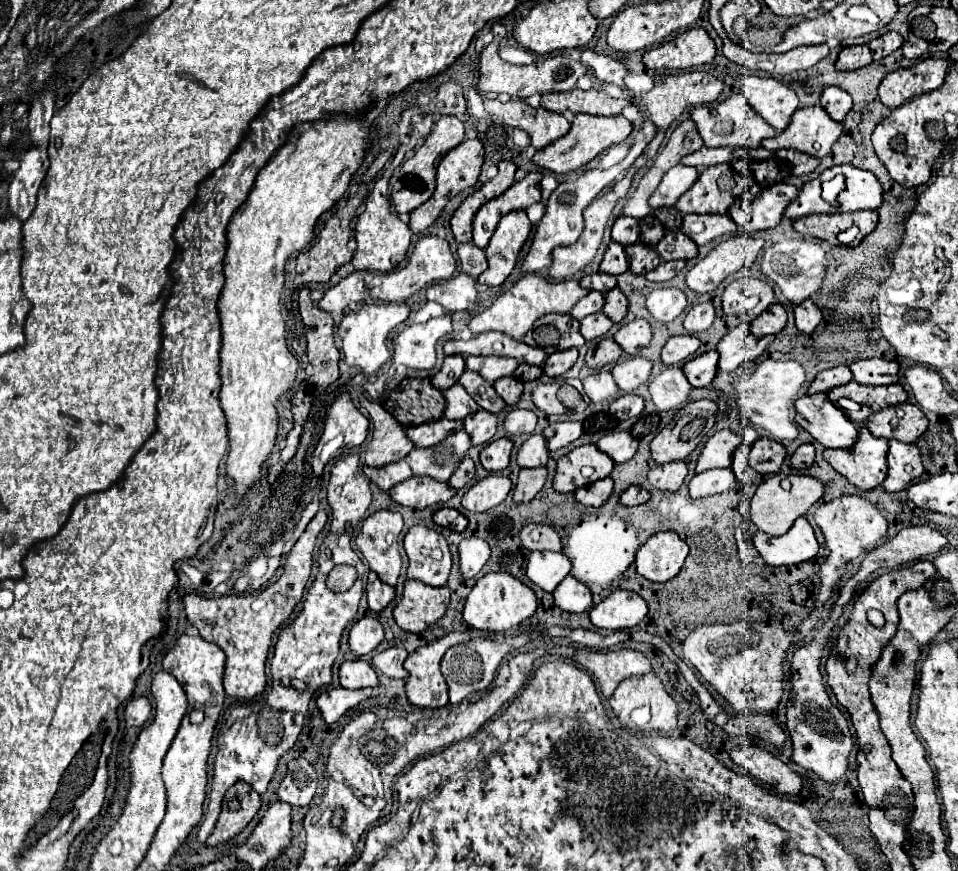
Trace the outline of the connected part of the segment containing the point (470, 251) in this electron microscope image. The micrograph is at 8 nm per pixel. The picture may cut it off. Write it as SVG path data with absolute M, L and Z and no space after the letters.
M472 242L458 246L458 258L460 258L462 272L466 272L474 278L478 278L488 268L488 260L486 260L484 250L476 248Z

